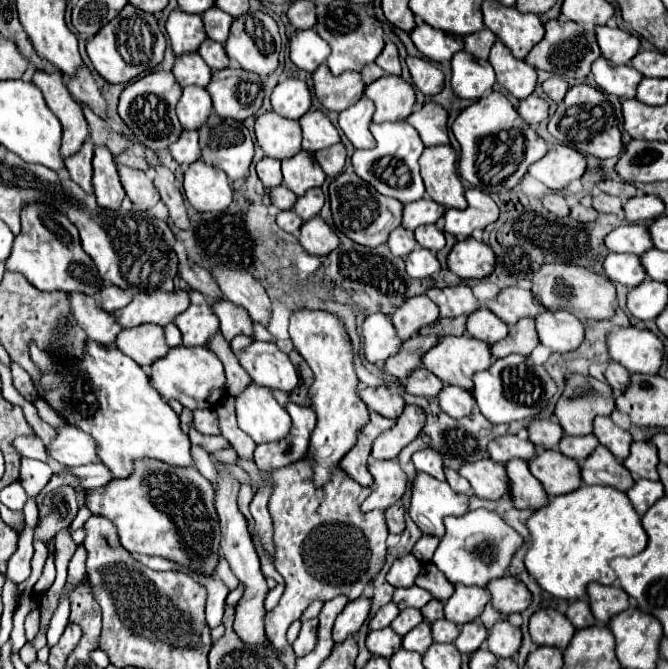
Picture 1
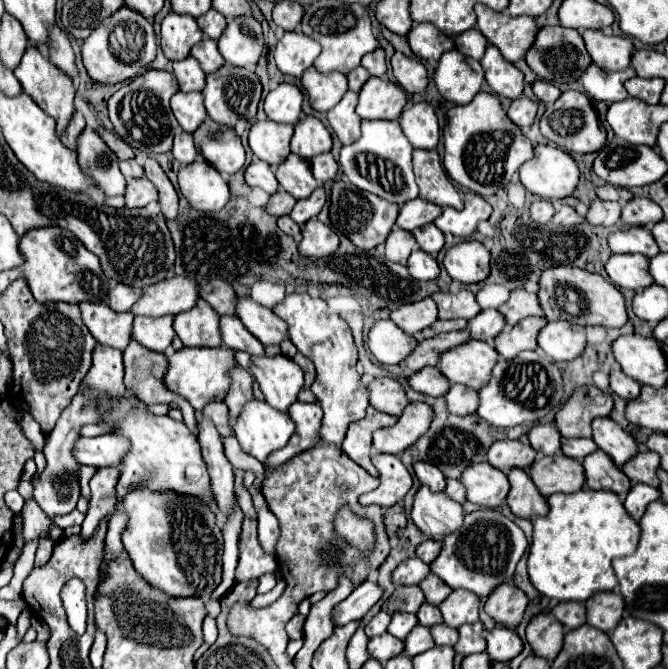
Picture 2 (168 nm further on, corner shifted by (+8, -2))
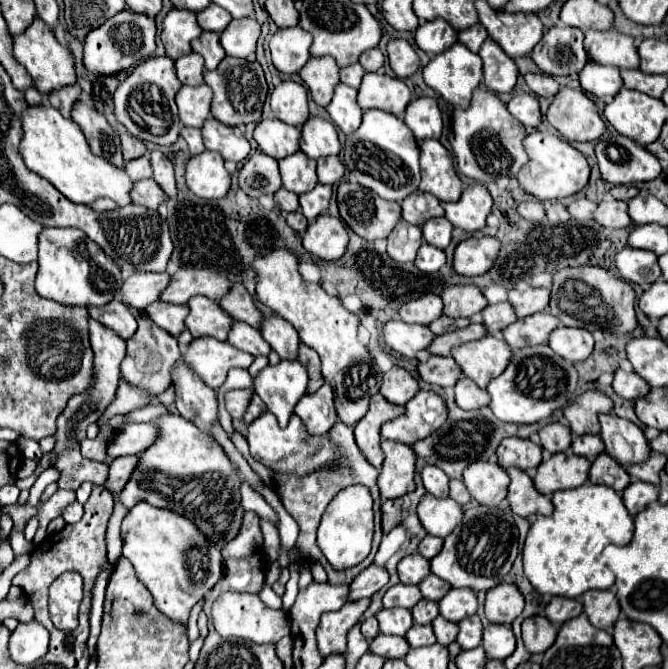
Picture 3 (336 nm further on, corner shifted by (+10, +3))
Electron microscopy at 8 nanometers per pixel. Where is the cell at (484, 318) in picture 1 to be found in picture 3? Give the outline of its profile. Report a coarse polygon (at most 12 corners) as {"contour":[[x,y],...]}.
{"contour":[[504,301],[482,311],[490,333],[508,327],[518,317]]}

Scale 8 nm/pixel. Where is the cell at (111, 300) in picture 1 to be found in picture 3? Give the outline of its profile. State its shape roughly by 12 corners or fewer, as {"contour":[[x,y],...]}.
{"contour":[[134,273],[122,301],[138,311],[154,303],[170,275]]}

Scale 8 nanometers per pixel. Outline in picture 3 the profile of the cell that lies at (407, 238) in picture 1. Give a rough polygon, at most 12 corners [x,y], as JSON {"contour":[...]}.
{"contour":[[406,221],[388,235],[388,255],[414,261],[422,229]]}

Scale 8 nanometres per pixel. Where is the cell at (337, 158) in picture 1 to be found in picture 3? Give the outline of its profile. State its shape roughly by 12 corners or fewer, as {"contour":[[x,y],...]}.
{"contour":[[338,157],[318,159],[318,181],[334,185],[344,177]]}

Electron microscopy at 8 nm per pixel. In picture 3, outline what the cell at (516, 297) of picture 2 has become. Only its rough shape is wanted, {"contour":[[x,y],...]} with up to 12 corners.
{"contour":[[512,289],[508,301],[518,319],[548,309],[550,291]]}

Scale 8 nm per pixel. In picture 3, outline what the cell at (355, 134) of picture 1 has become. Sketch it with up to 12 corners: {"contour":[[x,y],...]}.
{"contour":[[338,83],[326,107],[348,135],[362,123],[356,89]]}

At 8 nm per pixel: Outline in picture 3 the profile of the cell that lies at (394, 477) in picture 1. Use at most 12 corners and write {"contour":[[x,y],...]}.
{"contour":[[382,441],[378,477],[382,499],[416,489],[416,453],[410,445]]}

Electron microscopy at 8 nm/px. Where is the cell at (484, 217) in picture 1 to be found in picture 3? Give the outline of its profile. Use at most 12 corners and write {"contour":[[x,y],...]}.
{"contour":[[482,183],[442,203],[446,219],[464,231],[478,231],[492,211]]}

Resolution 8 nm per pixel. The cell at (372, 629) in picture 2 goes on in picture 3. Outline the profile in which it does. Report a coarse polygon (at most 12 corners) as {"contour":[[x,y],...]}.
{"contour":[[370,617],[362,623],[362,635],[372,641],[380,629],[378,621]]}

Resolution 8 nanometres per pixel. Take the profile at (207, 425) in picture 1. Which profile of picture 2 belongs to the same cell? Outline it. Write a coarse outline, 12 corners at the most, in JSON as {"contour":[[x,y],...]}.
{"contour":[[210,402],[200,414],[214,422],[220,436],[230,436],[228,408]]}

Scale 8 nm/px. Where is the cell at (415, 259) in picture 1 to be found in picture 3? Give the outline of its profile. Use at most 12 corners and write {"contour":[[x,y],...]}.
{"contour":[[422,243],[416,267],[436,273],[446,263],[442,249]]}

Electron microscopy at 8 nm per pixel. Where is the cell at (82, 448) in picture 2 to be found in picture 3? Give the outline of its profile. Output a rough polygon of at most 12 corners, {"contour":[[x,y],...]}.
{"contour":[[132,423],[108,445],[112,459],[146,451],[160,431],[154,423]]}

